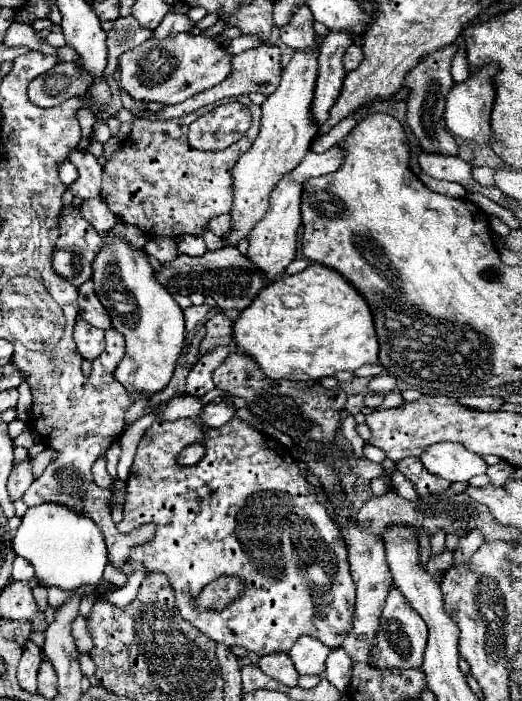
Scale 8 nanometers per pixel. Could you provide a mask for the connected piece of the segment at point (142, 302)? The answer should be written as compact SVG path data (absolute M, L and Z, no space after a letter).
M104 234L104 248L100 256L94 260L94 276L92 276L96 296L100 298L102 306L110 312L112 328L120 332L126 340L126 354L116 366L114 378L128 390L128 392L144 392L148 396L164 390L174 374L178 356L182 354L184 346L184 314L176 300L160 288L158 280L154 278L154 270L148 264L148 258L142 250L132 250L124 240L108 240Z

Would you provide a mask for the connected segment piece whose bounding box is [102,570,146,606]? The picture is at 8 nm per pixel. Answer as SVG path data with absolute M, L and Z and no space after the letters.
M134 570L134 572L128 576L128 580L126 580L126 584L124 584L122 588L116 588L114 592L110 592L110 594L106 594L106 596L102 596L102 598L108 600L108 602L112 602L112 604L116 604L116 606L126 606L126 604L130 604L130 602L136 598L136 592L138 592L144 576L146 576L146 574L144 574L142 570Z

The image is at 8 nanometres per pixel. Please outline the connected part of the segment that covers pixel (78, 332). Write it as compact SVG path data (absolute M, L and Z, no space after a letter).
M78 320L74 326L74 342L86 360L94 360L102 354L105 348L104 330L94 328L90 324L84 324L84 320Z

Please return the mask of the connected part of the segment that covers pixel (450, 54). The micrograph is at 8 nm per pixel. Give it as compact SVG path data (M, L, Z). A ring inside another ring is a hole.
M456 44L434 52L432 56L426 56L416 70L412 70L406 76L406 88L410 88L410 96L408 96L408 114L406 114L406 122L412 128L412 132L418 136L420 140L420 148L424 152L440 152L440 154L458 154L458 146L454 142L454 138L450 136L450 132L444 130L442 126L442 114L444 114L444 104L446 104L446 92L450 90L452 84L452 76L450 76L450 62L456 54Z

